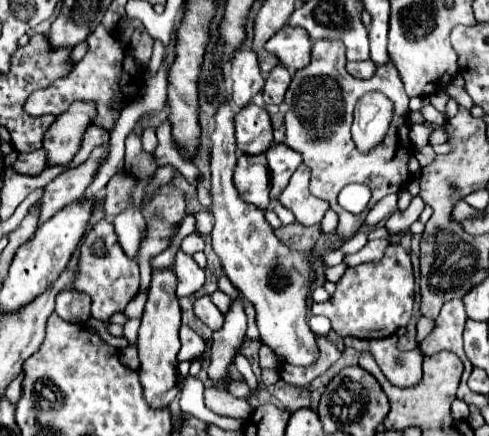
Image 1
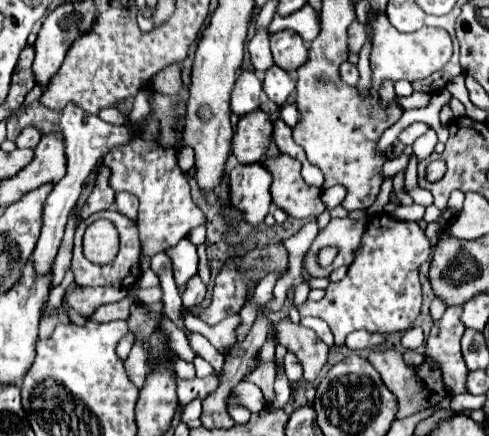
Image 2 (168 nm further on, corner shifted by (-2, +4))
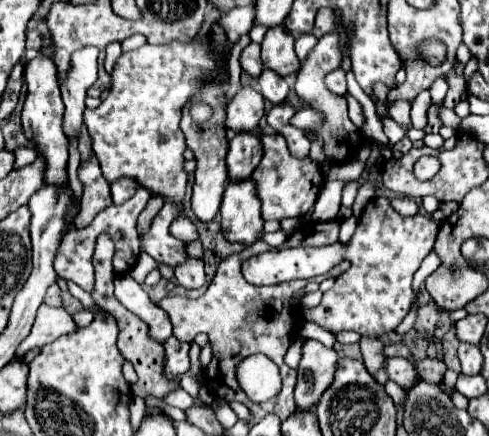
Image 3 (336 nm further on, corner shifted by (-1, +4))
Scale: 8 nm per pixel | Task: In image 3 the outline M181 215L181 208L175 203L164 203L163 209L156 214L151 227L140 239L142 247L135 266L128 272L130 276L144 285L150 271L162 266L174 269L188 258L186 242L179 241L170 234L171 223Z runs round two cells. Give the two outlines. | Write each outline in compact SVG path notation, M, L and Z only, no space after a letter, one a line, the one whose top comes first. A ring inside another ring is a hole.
M164 203L149 231L140 239L141 251L152 256L161 267L165 265L174 269L188 258L186 242L179 241L170 234L171 223L179 215L181 208L176 207L175 203Z
M141 251L135 266L133 266L128 274L132 276L135 282L144 285L143 283L148 273L159 267L161 267L160 263L156 262L156 260L154 260L152 256L149 256L149 254L146 254L145 251Z

